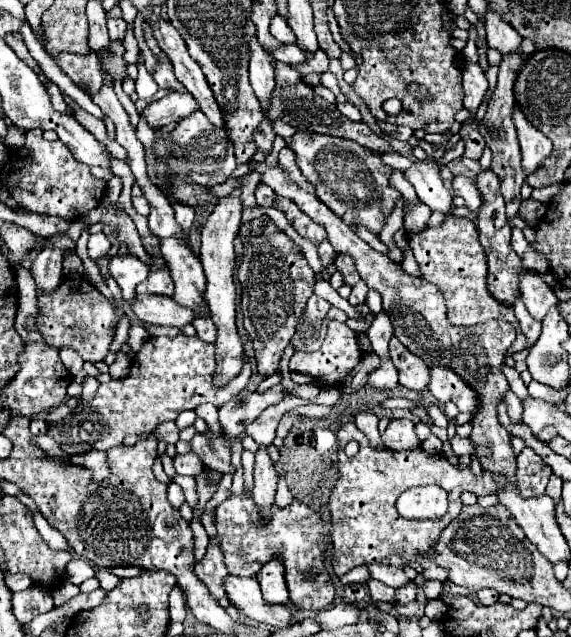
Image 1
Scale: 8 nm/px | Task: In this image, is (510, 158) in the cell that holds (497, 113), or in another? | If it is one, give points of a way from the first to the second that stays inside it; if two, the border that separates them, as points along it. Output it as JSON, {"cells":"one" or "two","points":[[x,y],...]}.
{"cells":"one","points":[[501,133]]}

